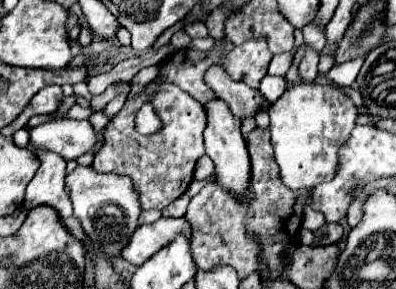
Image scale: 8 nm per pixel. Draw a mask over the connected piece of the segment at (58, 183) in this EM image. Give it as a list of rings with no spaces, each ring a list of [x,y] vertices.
[[[32,148],[36,160],[40,162],[40,168],[36,176],[30,180],[26,188],[26,198],[24,198],[24,208],[36,208],[40,204],[50,204],[52,208],[58,210],[60,218],[64,220],[66,228],[78,238],[84,240],[86,246],[90,248],[90,240],[86,240],[86,234],[82,232],[82,226],[78,220],[72,216],[72,204],[70,198],[64,190],[64,178],[66,178],[66,160],[58,156],[56,152],[50,150],[40,150]]]

